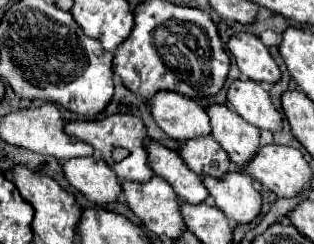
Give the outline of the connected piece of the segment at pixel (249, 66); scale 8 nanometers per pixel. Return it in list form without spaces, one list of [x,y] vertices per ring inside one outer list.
[[[240,31],[228,39],[228,51],[234,55],[242,77],[258,83],[276,83],[280,69],[258,35]]]

